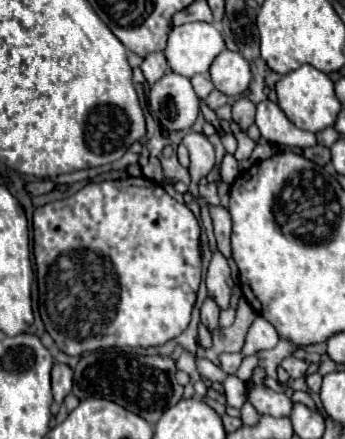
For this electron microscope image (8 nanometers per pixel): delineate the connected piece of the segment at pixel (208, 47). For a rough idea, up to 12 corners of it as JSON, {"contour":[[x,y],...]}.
{"contour":[[210,23],[170,31],[164,55],[174,73],[206,73],[226,49]]}

